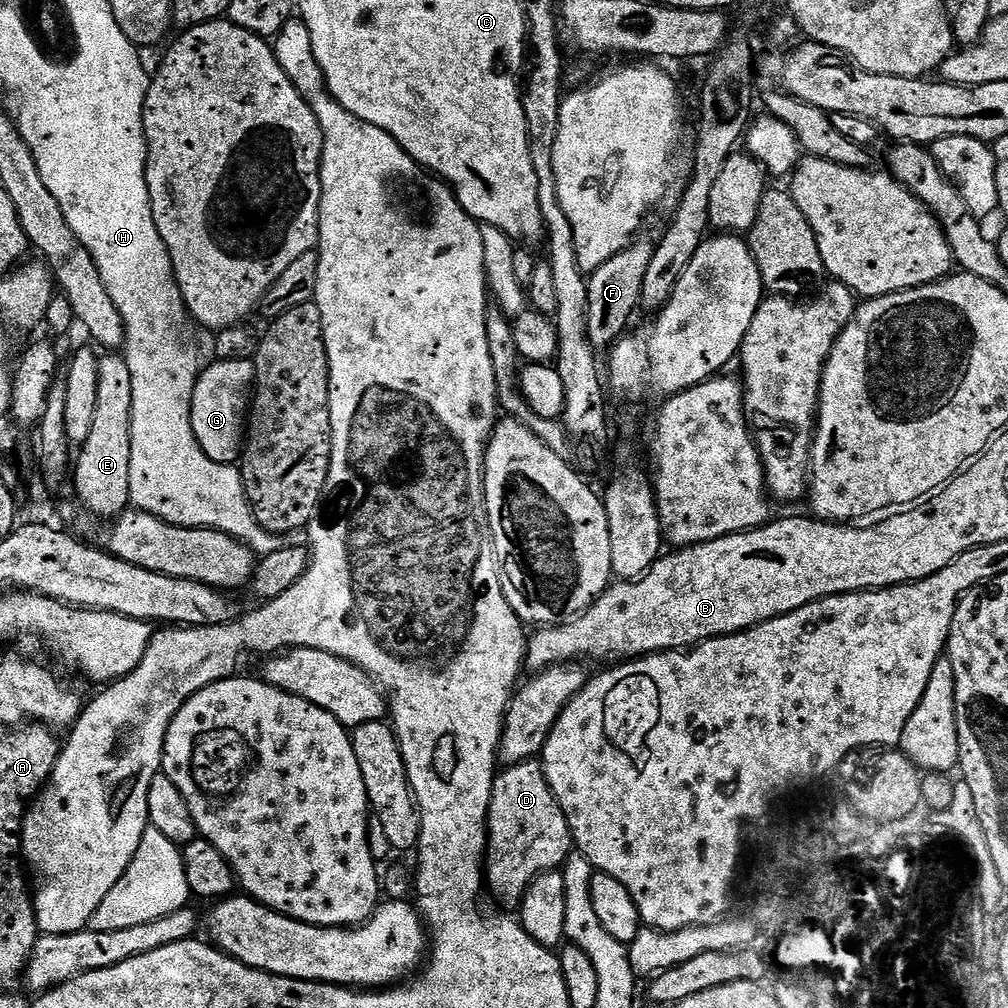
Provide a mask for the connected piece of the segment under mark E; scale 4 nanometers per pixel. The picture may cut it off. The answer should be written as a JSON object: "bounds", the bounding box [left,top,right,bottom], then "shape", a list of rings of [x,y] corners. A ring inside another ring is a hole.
{"bounds":[74,354,134,516],"shape":[[[120,354],[100,356],[98,366],[98,403],[94,409],[94,426],[90,438],[79,445],[80,457],[74,460],[74,480],[76,476],[76,496],[79,507],[92,516],[121,516],[130,504],[130,438],[132,437],[132,407],[134,406],[134,381],[130,378],[128,361]]]}

